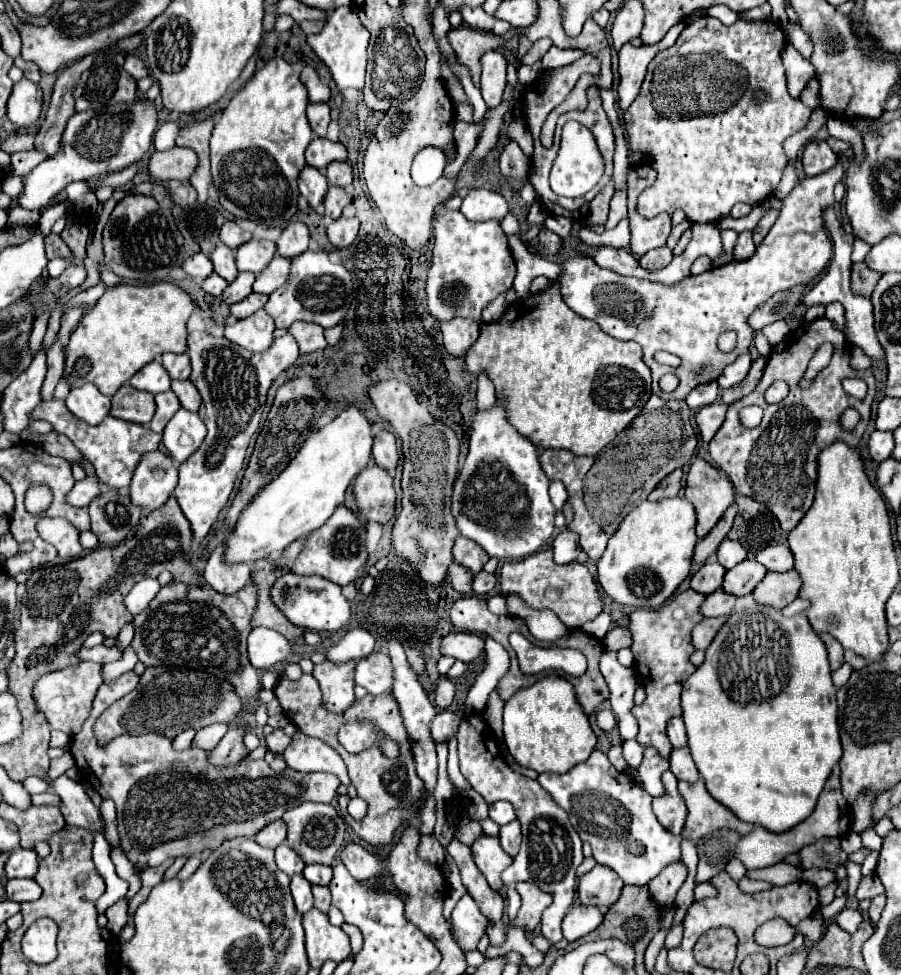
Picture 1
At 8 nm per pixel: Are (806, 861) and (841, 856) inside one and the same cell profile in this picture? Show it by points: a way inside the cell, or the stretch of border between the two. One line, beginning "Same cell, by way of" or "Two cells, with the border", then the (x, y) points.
Same cell, by way of (823, 857)

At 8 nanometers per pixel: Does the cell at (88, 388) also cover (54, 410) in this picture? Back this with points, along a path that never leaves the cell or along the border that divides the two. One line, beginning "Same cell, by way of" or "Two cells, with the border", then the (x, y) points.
Two cells, with the border (66, 400), (68, 410), (75, 417), (86, 421), (89, 425), (98, 425), (110, 414)

